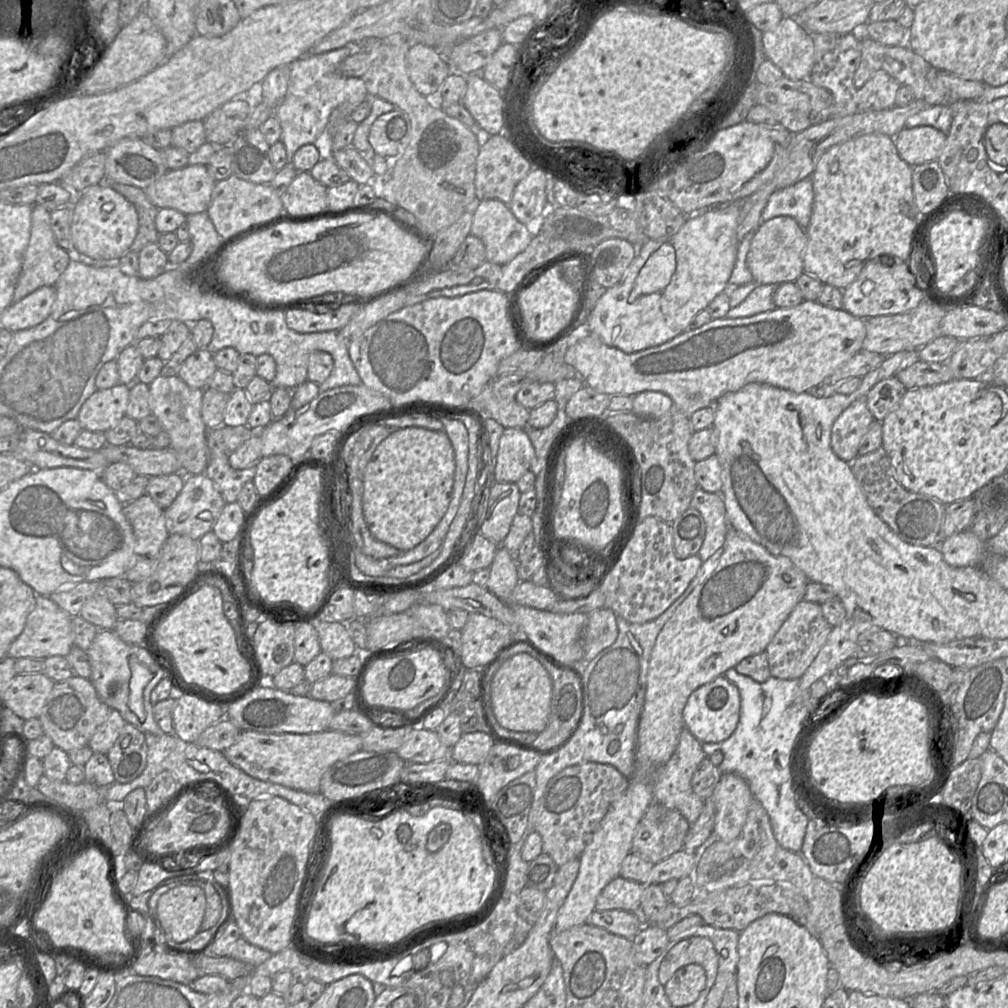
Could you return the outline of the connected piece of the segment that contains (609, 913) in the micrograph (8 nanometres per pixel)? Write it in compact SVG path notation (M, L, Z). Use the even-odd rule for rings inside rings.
M595 910L588 922L627 939L633 939L642 928L640 917L636 913L624 910Z

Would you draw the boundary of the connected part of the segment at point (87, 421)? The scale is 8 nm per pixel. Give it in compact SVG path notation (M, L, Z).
M130 385L97 390L82 406L77 420L83 430L106 433L115 428L127 414Z

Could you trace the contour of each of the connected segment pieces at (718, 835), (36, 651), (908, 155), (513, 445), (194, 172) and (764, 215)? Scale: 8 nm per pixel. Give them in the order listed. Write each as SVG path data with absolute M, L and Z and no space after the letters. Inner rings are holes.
M722 773L710 796L714 828L707 843L736 839L747 818L753 795L747 781L735 773Z
M37 596L32 611L27 616L20 635L11 643L7 655L19 658L46 659L51 656L67 656L73 643L71 617L54 603L48 596Z
M932 126L903 128L894 142L899 156L911 167L938 159L946 142L947 133Z
M505 428L499 440L495 481L516 483L529 470L534 458L535 450L526 431L522 428Z
M187 165L168 170L146 189L158 208L171 208L185 215L207 212L216 181L206 165Z
M808 176L797 183L775 191L761 213L761 221L777 216L790 216L806 229L810 223L814 191L812 177Z

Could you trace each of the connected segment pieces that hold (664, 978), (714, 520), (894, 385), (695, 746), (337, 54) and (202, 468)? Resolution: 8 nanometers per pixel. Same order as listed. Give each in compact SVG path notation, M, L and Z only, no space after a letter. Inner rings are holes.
M690 937L674 945L659 967L658 978L664 986L680 968L698 964L705 970L707 990L713 987L718 972L718 956L710 939Z
M698 487L690 506L702 514L706 524L705 538L697 554L704 562L725 543L728 532L725 503L718 492L711 493Z
M896 377L884 379L873 386L866 395L867 407L876 421L883 421L899 405L907 389Z
M684 728L679 736L678 745L671 758L655 770L652 775L652 792L654 801L666 807L675 809L690 823L694 823L700 816L704 799L694 793L691 786L691 779L700 762L706 758L702 750L702 743L699 742L688 729Z
M348 44L321 54L307 54L290 64L291 74L288 91L275 108L275 116L282 128L281 141L286 148L288 164L292 163L294 154L299 148L317 141L325 130L332 112L344 103L357 104L357 106L362 102L371 103L371 112L359 123L352 142L352 147L358 152L373 149L368 136L375 120L382 114L400 110L394 104L369 94L363 78L345 77L338 74L339 64L358 51L363 51L361 44Z
M177 374L160 375L150 385L151 411L171 438L171 448L176 452L185 476L205 473L210 462L207 443L208 428L202 415L204 389L188 386Z

